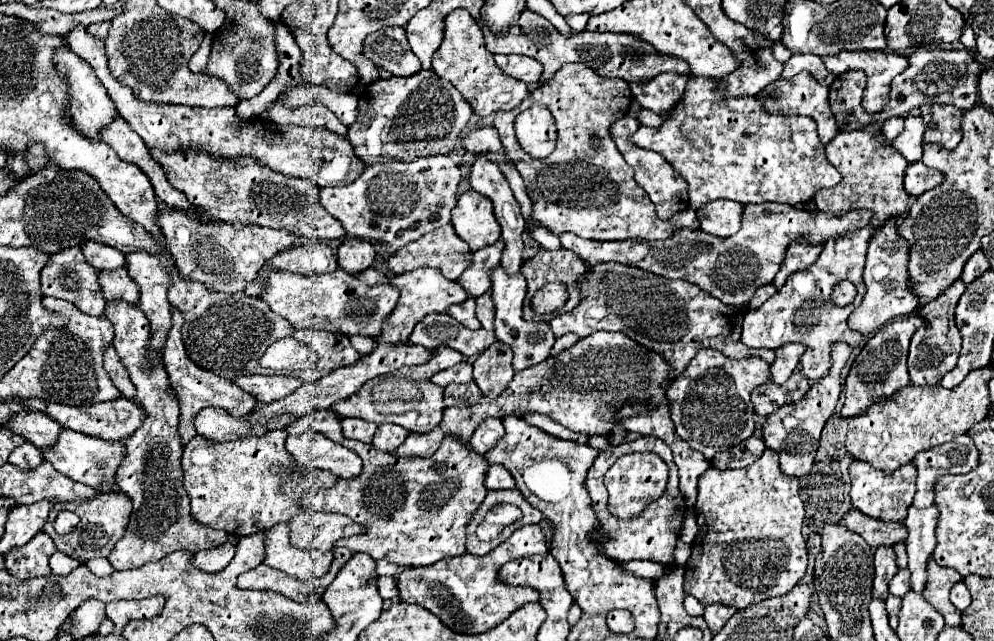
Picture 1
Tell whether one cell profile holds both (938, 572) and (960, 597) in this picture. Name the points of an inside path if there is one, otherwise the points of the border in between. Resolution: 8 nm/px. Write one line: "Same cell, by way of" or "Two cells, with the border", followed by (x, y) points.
Two cells, with the border (962, 612), (959, 611), (959, 609), (957, 609), (955, 605), (953, 605), (953, 603), (951, 603), (950, 590), (957, 583), (963, 582)

